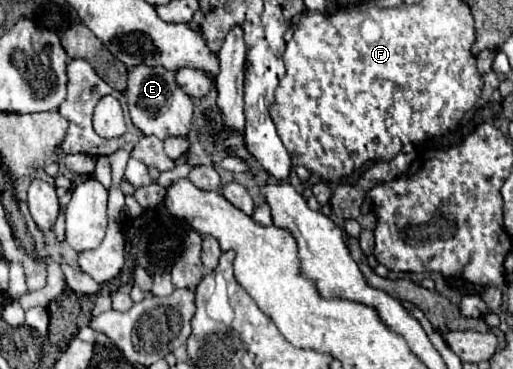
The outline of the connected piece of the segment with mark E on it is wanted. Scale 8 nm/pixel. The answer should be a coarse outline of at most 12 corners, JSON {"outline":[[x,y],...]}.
{"outline":[[135,65],[133,125],[165,141],[187,135],[193,103],[165,67]]}

